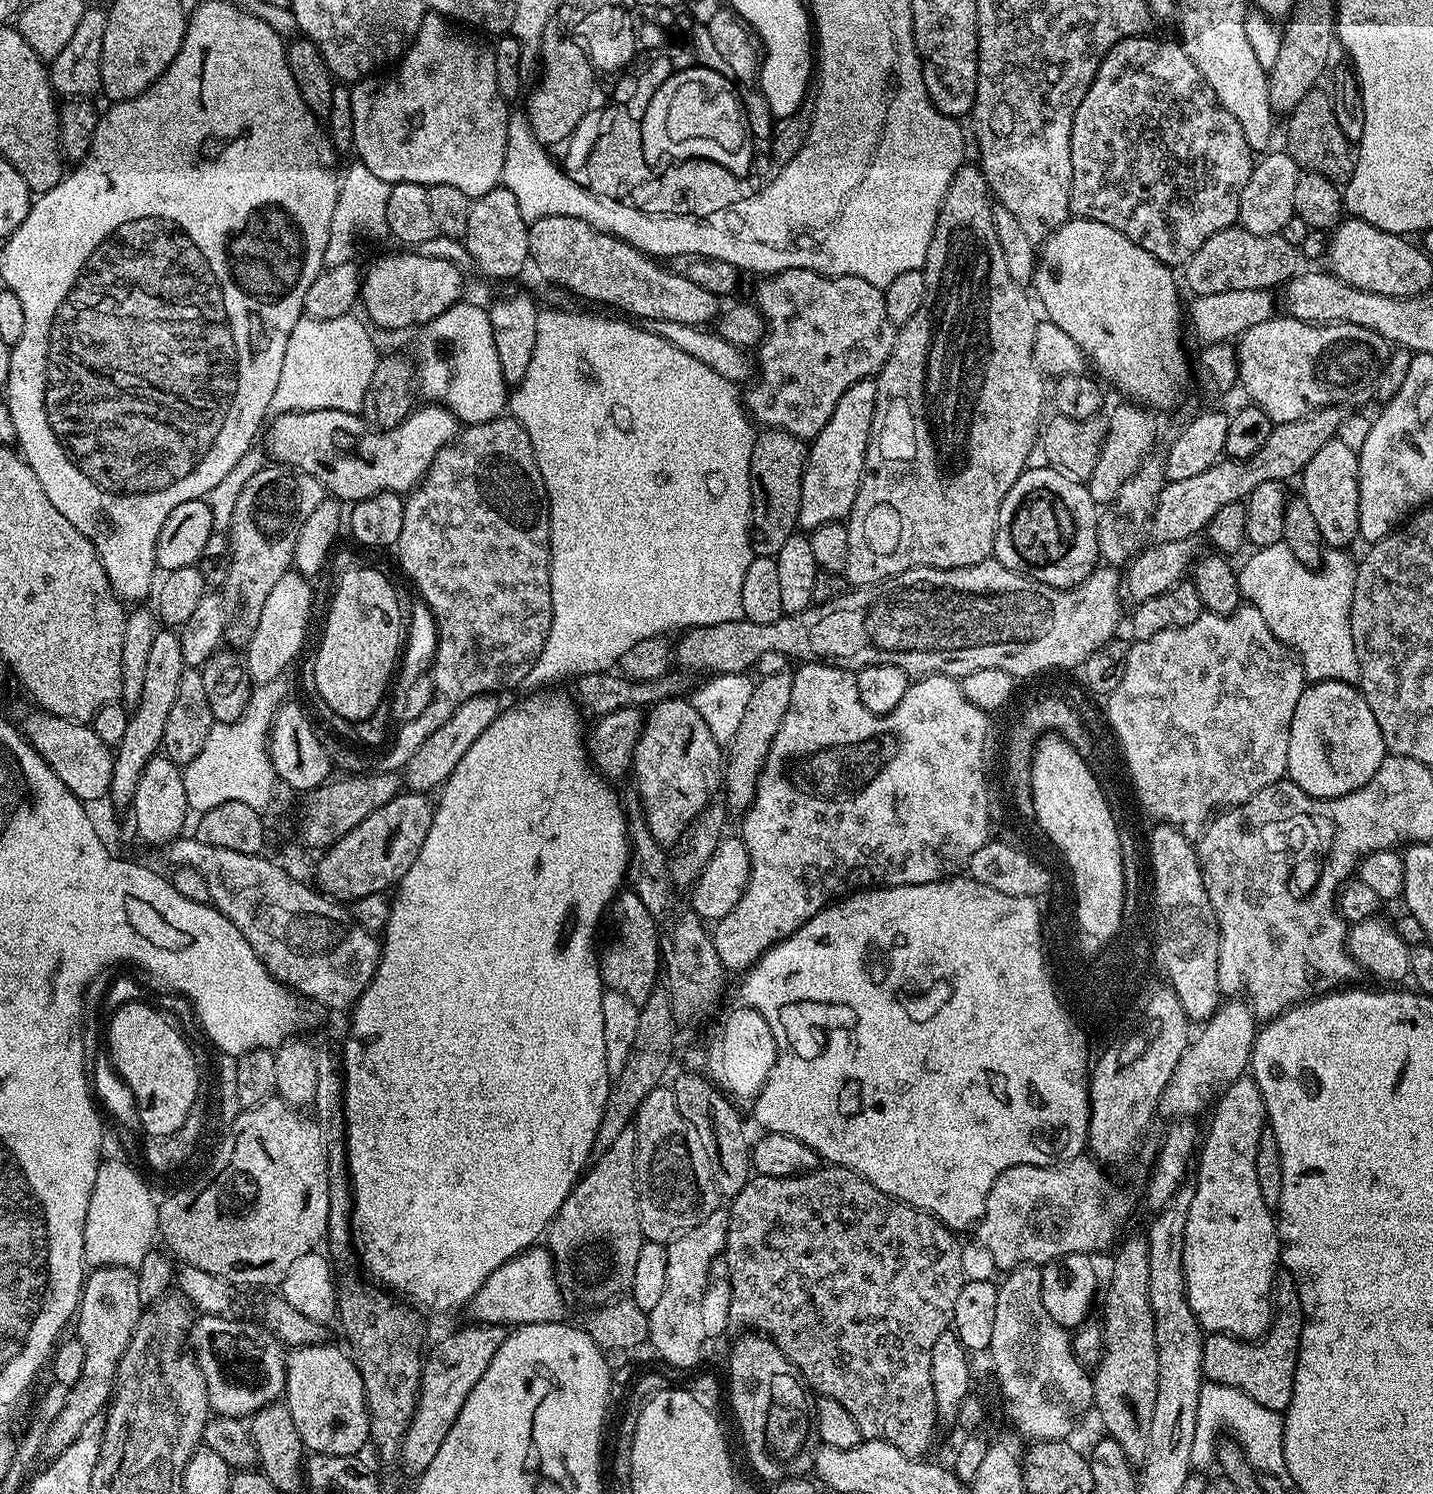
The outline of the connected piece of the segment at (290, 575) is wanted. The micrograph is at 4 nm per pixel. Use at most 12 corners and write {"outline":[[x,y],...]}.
{"outline":[[274,582],[246,645],[253,685],[281,679],[312,616],[311,583]]}

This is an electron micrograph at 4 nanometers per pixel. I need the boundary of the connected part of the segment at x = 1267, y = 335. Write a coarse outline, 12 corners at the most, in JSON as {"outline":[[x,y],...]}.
{"outline":[[1277,314],[1235,345],[1273,425],[1373,395],[1390,345]]}

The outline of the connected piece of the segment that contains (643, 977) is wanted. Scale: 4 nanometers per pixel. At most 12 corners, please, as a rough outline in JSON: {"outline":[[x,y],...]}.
{"outline":[[631,890],[610,905],[605,989],[644,1004],[662,972],[658,921]]}

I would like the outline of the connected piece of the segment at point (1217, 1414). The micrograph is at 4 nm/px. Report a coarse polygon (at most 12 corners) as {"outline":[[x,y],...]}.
{"outline":[[1205,1383],[1192,1467],[1216,1459],[1220,1424],[1256,1472],[1287,1477],[1284,1418]]}

